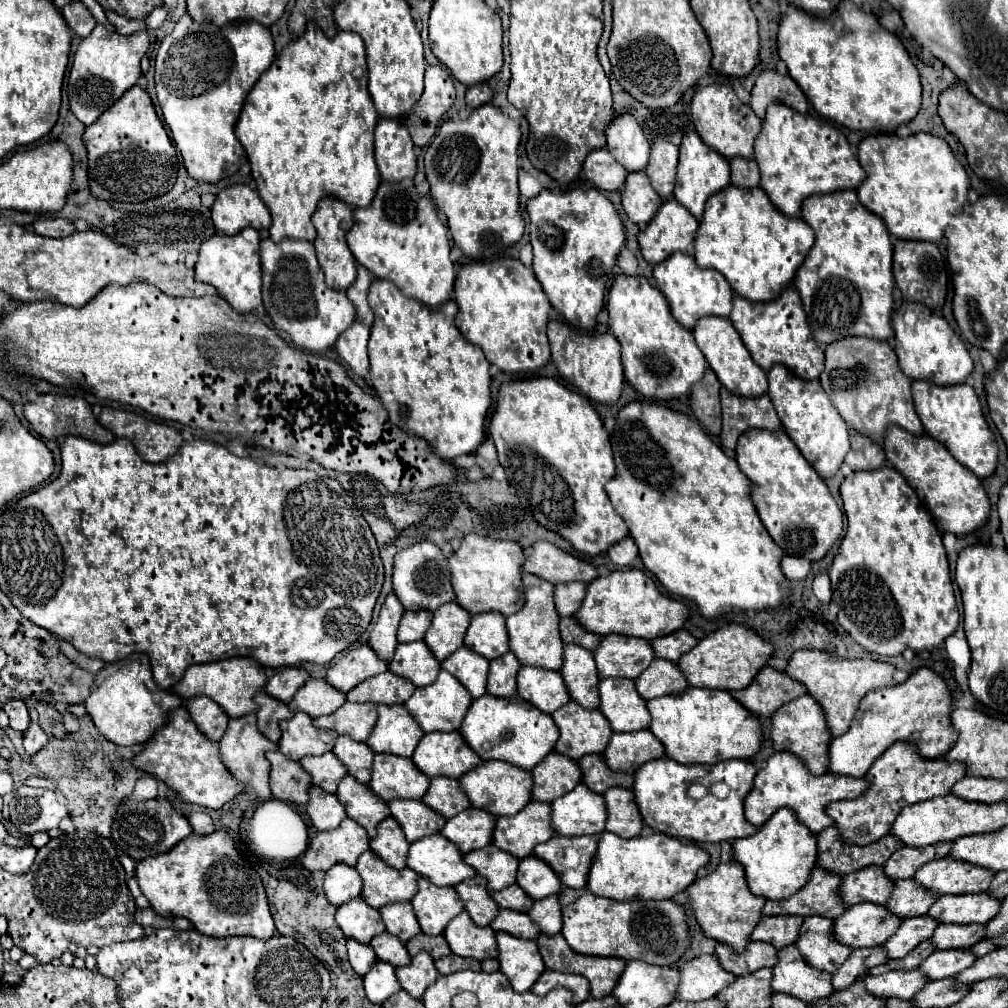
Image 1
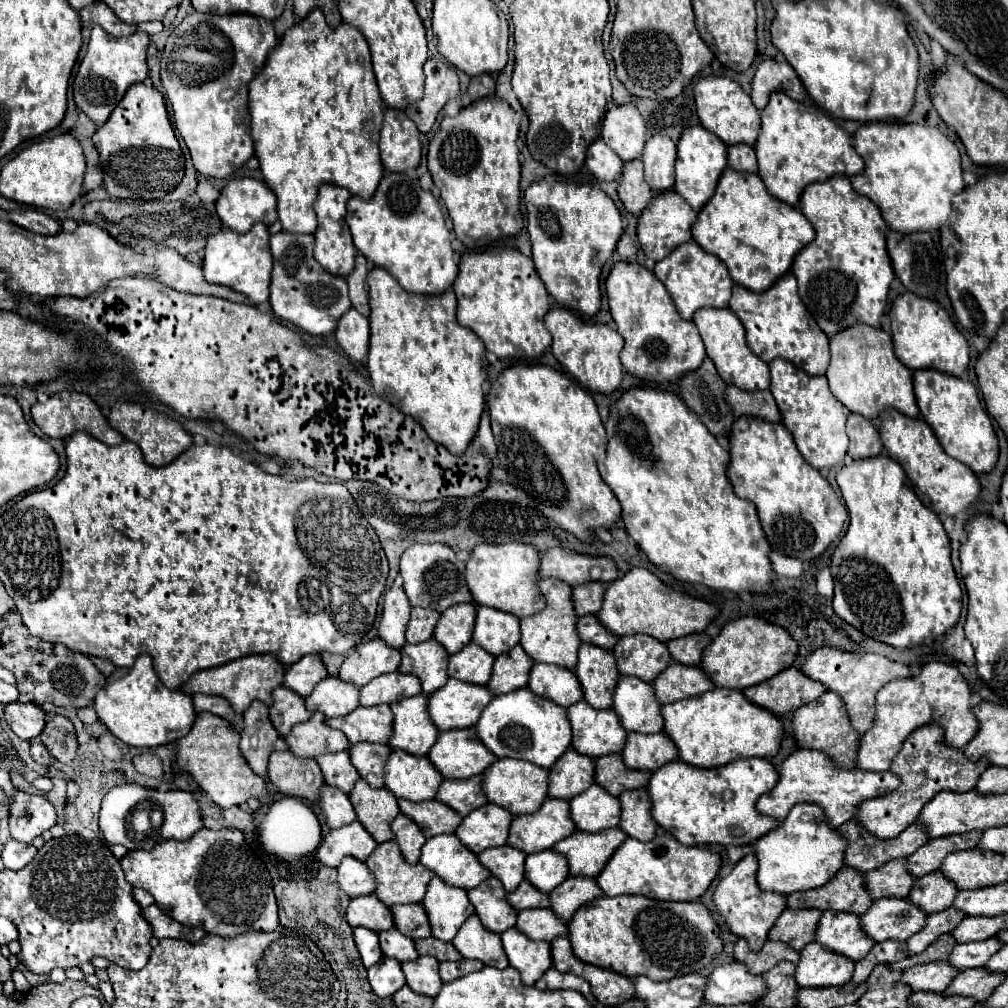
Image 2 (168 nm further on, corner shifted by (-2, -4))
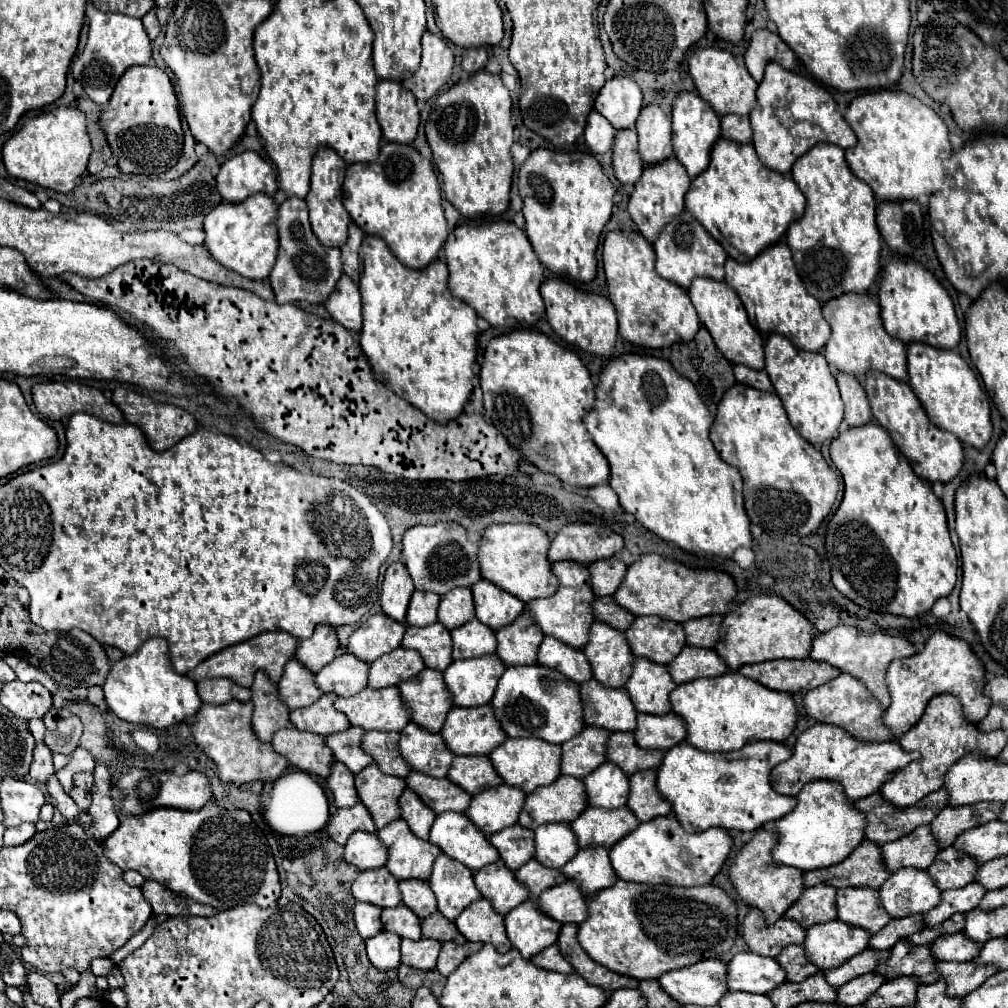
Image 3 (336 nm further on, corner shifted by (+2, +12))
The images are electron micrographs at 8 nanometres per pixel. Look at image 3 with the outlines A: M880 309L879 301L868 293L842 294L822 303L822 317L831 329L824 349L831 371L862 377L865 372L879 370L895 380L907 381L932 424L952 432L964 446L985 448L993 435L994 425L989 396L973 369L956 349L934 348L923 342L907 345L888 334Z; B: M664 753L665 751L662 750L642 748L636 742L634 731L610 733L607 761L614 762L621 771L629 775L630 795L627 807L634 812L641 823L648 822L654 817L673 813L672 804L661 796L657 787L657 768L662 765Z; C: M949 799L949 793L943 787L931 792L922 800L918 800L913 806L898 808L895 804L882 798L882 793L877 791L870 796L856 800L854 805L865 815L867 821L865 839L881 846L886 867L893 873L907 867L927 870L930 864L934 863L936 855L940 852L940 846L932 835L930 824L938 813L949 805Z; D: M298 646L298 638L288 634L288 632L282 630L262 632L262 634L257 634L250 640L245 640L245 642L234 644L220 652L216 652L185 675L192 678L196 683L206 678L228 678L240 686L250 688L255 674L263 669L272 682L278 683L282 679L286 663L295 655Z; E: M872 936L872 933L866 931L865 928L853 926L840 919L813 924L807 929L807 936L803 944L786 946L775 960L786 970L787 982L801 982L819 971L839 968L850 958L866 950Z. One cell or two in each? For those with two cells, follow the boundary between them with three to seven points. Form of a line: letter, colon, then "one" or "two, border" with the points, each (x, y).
A: two, border (907, 345), (906, 363), (907, 381)
B: two, border (656, 769), (644, 769), (629, 775)
C: two, border (929, 825), (918, 825), (898, 839), (887, 841), (881, 846)
D: one
E: two, border (803, 944), (805, 955), (820, 970)

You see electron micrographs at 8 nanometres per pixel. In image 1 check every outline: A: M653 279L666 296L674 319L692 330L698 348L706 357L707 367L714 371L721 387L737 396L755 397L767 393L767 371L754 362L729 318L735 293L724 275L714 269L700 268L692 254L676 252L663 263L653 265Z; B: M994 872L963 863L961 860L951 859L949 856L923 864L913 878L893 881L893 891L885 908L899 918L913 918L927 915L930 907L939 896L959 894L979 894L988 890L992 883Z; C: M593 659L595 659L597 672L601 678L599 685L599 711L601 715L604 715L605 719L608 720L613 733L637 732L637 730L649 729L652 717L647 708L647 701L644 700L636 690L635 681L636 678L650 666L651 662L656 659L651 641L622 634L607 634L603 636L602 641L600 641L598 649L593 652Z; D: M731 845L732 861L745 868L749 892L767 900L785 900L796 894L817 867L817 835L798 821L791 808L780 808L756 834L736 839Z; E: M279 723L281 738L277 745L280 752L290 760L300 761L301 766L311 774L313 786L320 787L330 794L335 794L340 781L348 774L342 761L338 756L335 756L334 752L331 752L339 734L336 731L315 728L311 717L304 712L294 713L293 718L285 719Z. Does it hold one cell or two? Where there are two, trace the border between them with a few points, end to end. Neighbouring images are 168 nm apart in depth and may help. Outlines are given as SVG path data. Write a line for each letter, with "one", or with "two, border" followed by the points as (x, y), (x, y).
A: two, border (728, 317), (724, 315), (704, 315), (692, 329)
B: two, border (912, 879), (926, 888), (939, 895)
C: two, border (601, 679), (603, 677), (630, 677), (635, 680)
D: one
E: two, border (330, 751), (317, 755), (304, 755), (299, 760)

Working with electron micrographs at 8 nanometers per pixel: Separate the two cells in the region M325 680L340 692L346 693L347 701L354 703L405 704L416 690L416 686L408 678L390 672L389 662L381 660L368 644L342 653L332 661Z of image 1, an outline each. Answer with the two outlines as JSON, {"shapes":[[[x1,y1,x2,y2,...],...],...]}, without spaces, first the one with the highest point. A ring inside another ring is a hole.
{"shapes":[[[364,644,342,653,332,661,325,680,340,692,348,693,360,682,378,676,387,670,389,670,389,662,381,660,371,646]],[[387,670,360,682,358,686,346,693,346,696,347,701,354,703,398,705,405,704,415,690,416,686,408,678,402,678]]]}

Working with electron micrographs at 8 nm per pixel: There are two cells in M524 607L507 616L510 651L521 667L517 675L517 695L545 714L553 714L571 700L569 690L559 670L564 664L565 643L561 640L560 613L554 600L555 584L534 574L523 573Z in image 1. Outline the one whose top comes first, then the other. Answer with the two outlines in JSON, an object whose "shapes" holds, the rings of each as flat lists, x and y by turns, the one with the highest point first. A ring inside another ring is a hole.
{"shapes":[[[523,573,524,607,507,616,506,625,509,635,510,651,516,655,521,666,536,666,547,670,561,670,564,664,565,643,561,640,560,613,554,600,555,584,547,582,534,574]],[[536,666,520,667,517,695,550,715,571,700,560,671]]]}

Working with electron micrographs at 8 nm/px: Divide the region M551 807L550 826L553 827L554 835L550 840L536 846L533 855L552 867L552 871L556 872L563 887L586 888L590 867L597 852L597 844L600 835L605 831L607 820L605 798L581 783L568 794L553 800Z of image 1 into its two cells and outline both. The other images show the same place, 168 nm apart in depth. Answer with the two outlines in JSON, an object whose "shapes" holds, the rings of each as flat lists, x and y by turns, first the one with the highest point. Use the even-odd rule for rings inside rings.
{"shapes":[[[581,783,551,803,550,826,554,834,576,836,601,835,605,831,605,798]],[[554,834,550,840,536,846,533,855,552,867,563,887,582,889,586,888,599,839,600,835,569,838]]]}

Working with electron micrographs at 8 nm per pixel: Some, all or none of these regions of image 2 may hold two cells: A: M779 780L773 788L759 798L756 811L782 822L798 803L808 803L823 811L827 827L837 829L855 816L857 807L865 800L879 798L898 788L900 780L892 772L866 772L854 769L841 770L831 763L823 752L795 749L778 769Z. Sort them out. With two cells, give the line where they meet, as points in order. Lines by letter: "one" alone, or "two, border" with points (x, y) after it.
A: one

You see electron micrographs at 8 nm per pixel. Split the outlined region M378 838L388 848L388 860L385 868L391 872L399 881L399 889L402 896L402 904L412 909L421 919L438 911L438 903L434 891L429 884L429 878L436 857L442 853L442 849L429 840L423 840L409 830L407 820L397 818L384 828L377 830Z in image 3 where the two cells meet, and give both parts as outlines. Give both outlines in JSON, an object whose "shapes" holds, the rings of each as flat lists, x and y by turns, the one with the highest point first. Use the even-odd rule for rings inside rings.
{"shapes":[[[397,818,384,828,377,830,378,838,388,848,385,868,398,881,419,879,429,881,436,857,442,849,429,840,423,840,409,830,407,820]],[[406,879,399,881,399,889,402,896,402,904,412,909,421,919,438,911,438,903,435,899,429,881,419,879]]]}

